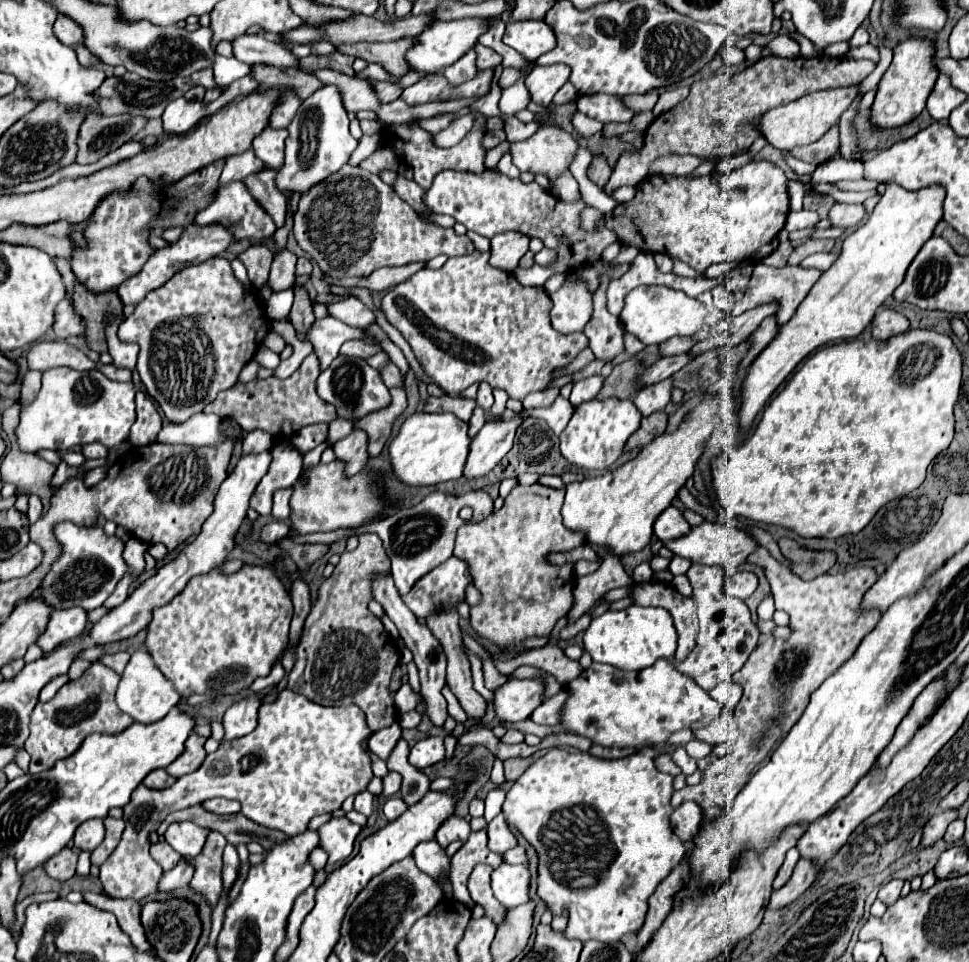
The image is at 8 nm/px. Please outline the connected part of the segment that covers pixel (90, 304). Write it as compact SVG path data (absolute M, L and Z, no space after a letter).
M77 280L71 300L75 312L83 318L83 336L87 346L99 354L107 352L107 342L103 334L103 314L111 312L115 316L121 316L123 302L117 294L117 288L111 288L107 292L91 292Z

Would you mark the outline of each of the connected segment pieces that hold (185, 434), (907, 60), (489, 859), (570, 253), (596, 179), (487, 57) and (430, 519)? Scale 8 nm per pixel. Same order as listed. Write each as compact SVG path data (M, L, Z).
M197 412L183 424L165 424L159 432L159 442L169 444L189 444L189 446L209 446L221 442L219 426L225 418L215 414Z
M907 38L893 48L893 62L883 74L879 92L871 108L871 122L877 128L897 128L921 114L935 86L939 70L935 66L935 44L927 38Z
M479 830L479 832L471 832L471 836L467 838L467 842L457 850L457 854L451 858L451 886L453 886L453 898L461 904L465 904L467 908L471 906L471 900L467 896L467 880L471 870L477 864L489 864L491 868L497 868L503 864L503 856L495 854L487 848L487 832Z
M445 170L437 174L431 188L423 192L423 204L431 214L447 214L455 218L455 222L461 222L467 230L473 230L485 238L491 238L497 232L515 230L529 238L539 238L545 248L555 250L557 258L553 264L521 270L515 274L521 286L543 286L555 274L565 274L579 270L585 264L593 264L601 258L607 246L619 242L617 234L605 226L605 218L597 222L593 232L581 228L581 212L587 208L583 200L571 204L545 192L537 182L525 184L503 174L495 174L493 170L485 170L481 174Z
M595 156L589 170L587 170L587 178L593 184L597 184L599 188L603 188L605 182L609 180L609 176L611 176L611 166L607 164L607 160L603 156Z
M481 44L475 46L475 52L477 52L477 70L495 70L501 64L501 56L493 50L487 50Z
M483 490L473 492L473 496L451 496L445 492L431 492L413 508L399 510L391 518L361 526L361 530L375 532L383 540L383 548L391 558L391 572L393 572L393 580L399 590L399 596L405 596L421 576L425 576L427 572L431 572L433 568L437 568L439 564L451 558L457 528L465 524L459 518L459 510L463 506L473 508L471 522L481 522L481 518L493 512L493 500Z

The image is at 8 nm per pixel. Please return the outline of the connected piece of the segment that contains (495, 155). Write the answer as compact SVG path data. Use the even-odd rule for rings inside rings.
M505 140L493 149L489 150L485 157L485 167L487 169L496 168L499 160L501 159L501 156L503 156L505 152L509 153L509 146L510 142Z

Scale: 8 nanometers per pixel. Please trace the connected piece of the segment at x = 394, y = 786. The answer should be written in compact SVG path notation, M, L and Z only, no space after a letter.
M389 772L383 776L383 796L393 796L401 786L401 776L397 772Z

